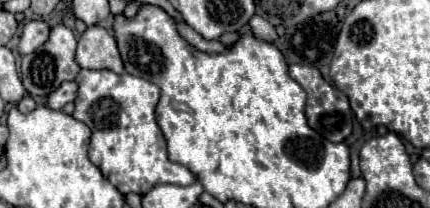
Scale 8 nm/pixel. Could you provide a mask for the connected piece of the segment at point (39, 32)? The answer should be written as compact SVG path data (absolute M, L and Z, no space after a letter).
M31 20L31 22L27 22L25 28L23 28L23 34L21 34L19 52L21 54L35 52L49 38L49 30L51 30L51 26L47 22L43 22L43 20Z

